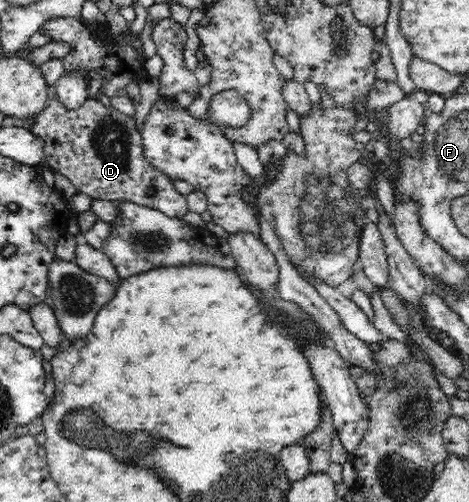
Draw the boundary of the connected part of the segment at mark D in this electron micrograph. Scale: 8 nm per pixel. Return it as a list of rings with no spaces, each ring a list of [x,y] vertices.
[[[58,97],[52,98],[41,113],[31,118],[29,131],[36,133],[45,142],[44,167],[62,174],[83,194],[98,200],[130,201],[158,210],[170,218],[182,219],[189,211],[186,195],[174,188],[175,180],[168,179],[148,163],[143,154],[142,135],[136,128],[134,117],[126,116],[114,107],[105,106],[98,99],[87,98],[80,108],[70,110]]]

